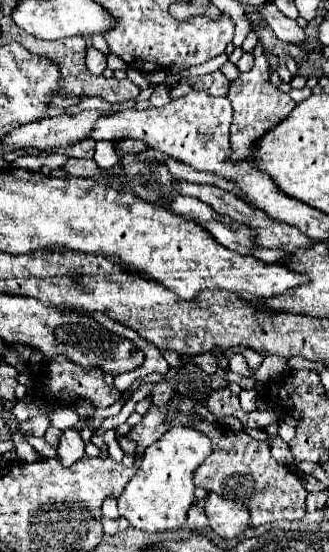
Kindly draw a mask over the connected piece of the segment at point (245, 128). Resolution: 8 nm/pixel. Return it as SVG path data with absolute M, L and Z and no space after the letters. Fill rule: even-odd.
M256 44L254 48L254 68L250 72L244 72L238 80L232 82L230 94L228 94L232 108L234 108L234 120L232 120L232 160L246 158L256 150L258 140L278 126L288 114L296 108L296 102L290 98L290 94L284 94L270 82L270 64L266 60L266 54L262 52L262 46Z

